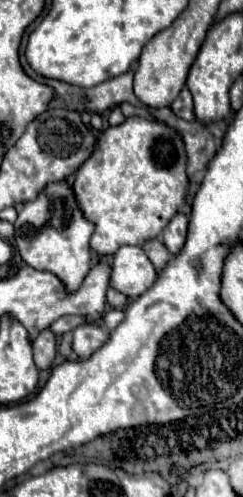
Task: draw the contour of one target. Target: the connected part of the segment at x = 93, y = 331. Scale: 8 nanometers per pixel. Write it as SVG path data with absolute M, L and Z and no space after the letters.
M83 323L73 329L73 351L83 359L97 351L105 341L107 333L97 323Z

